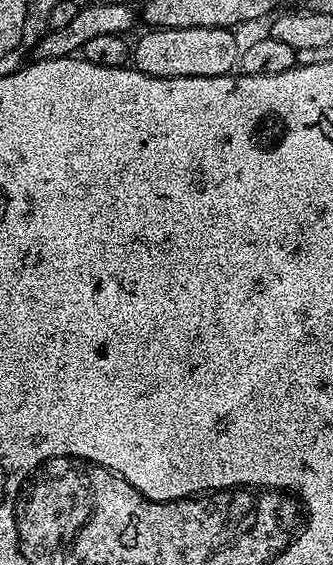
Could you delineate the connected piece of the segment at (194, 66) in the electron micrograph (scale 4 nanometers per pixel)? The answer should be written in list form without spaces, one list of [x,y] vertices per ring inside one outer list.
[[[148,28],[146,32],[139,42],[134,42],[133,65],[139,72],[150,77],[226,77],[239,64],[241,41],[234,37],[231,29]]]

